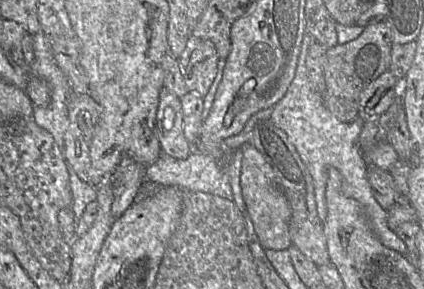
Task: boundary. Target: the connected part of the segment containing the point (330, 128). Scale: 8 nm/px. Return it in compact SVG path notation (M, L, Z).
M312 36L302 41L303 45L294 78L285 95L273 106L270 120L286 133L313 178L319 219L323 222L327 216L325 198L327 170L329 167L334 167L342 178L343 195L353 198L361 204L372 230L380 241L386 247L405 255L408 249L405 243L389 228L387 211L376 201L367 179L368 162L362 155L358 144L359 134L365 121L360 116L352 122L340 121L325 107L321 95L312 88L306 67L306 57L312 42L315 42Z

